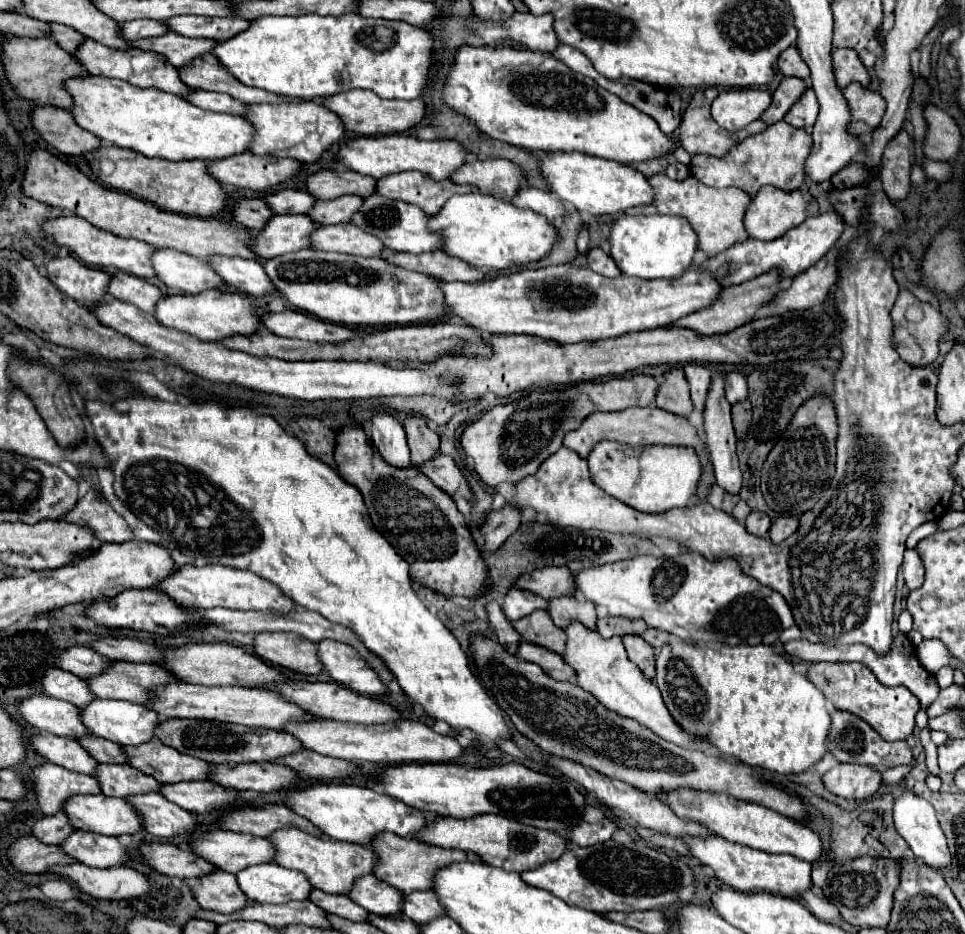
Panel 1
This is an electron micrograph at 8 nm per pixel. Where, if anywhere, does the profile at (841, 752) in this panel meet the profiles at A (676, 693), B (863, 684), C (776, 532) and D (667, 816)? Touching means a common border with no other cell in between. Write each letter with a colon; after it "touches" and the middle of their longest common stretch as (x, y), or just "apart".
A: touches (828, 730)
B: touches (869, 724)
C: apart
D: apart

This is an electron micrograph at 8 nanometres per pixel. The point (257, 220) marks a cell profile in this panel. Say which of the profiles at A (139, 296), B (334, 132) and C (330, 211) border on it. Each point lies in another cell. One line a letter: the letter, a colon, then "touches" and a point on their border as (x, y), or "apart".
A: apart
B: apart
C: apart

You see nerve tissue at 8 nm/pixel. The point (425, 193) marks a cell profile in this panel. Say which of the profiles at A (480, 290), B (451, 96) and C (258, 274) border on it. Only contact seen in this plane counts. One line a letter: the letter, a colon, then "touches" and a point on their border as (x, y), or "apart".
A: apart
B: apart
C: apart

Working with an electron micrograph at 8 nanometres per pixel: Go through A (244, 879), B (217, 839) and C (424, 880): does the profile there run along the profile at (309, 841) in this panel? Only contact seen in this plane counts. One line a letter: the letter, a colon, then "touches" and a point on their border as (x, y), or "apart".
A: touches (297, 870)
B: touches (274, 848)
C: touches (378, 858)

